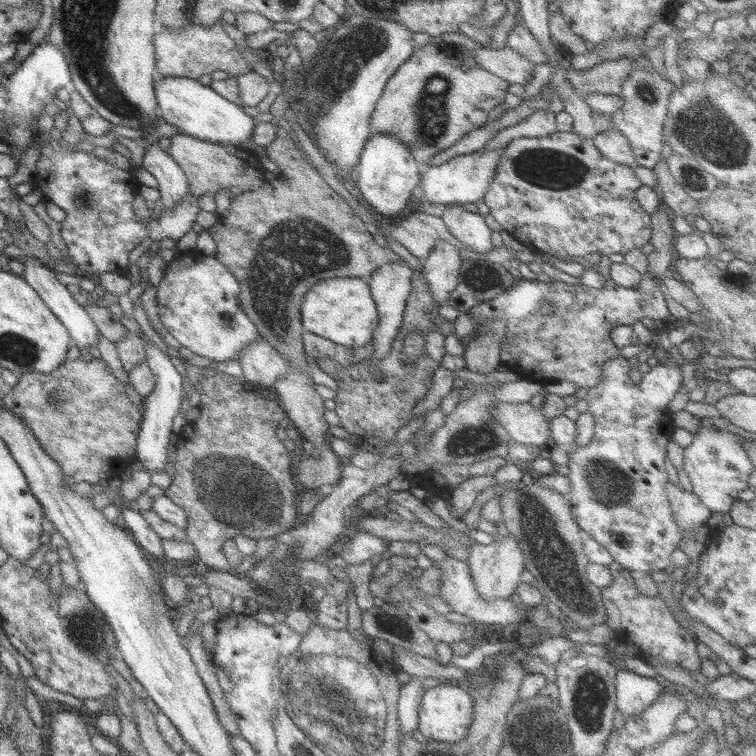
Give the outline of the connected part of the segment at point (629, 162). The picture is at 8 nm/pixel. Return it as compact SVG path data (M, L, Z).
M617 130L599 132L591 138L591 143L605 160L633 169L638 167L631 154L631 149L629 149L629 144Z

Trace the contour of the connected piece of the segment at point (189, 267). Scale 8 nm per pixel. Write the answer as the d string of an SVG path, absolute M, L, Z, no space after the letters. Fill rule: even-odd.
M196 250L179 254L173 261L166 263L164 275L156 286L158 319L163 328L171 334L173 342L179 342L183 348L189 349L193 354L205 356L216 363L238 359L239 352L260 337L255 325L240 307L239 291L239 281L234 274L227 271L215 258L208 258Z

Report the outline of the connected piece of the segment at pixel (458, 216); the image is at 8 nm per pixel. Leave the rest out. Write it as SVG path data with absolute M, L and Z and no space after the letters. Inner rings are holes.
M446 205L439 210L447 232L471 253L487 255L494 249L489 238L493 232L485 225L482 215L468 212L459 205Z

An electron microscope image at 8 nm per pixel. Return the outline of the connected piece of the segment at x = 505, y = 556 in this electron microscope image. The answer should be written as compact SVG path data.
M502 531L499 540L491 541L490 544L476 543L470 537L468 542L470 542L469 556L465 562L469 567L473 588L479 594L479 598L485 600L485 602L491 602L491 600L497 600L497 598L505 600L505 598L514 595L519 576L524 569L525 557L513 535Z

